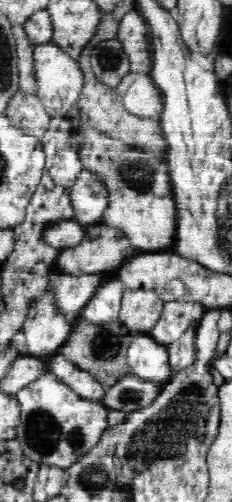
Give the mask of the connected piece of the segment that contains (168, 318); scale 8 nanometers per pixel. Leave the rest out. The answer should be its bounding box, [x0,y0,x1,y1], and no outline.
[150,299,207,347]

